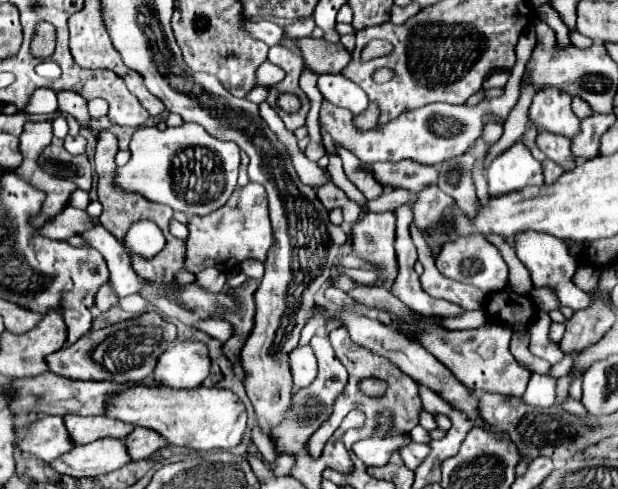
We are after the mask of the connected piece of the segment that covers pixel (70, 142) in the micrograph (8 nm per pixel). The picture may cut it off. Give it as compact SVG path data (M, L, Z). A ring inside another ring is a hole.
M67 136L65 140L65 148L73 154L83 154L85 152L85 138L83 136Z

